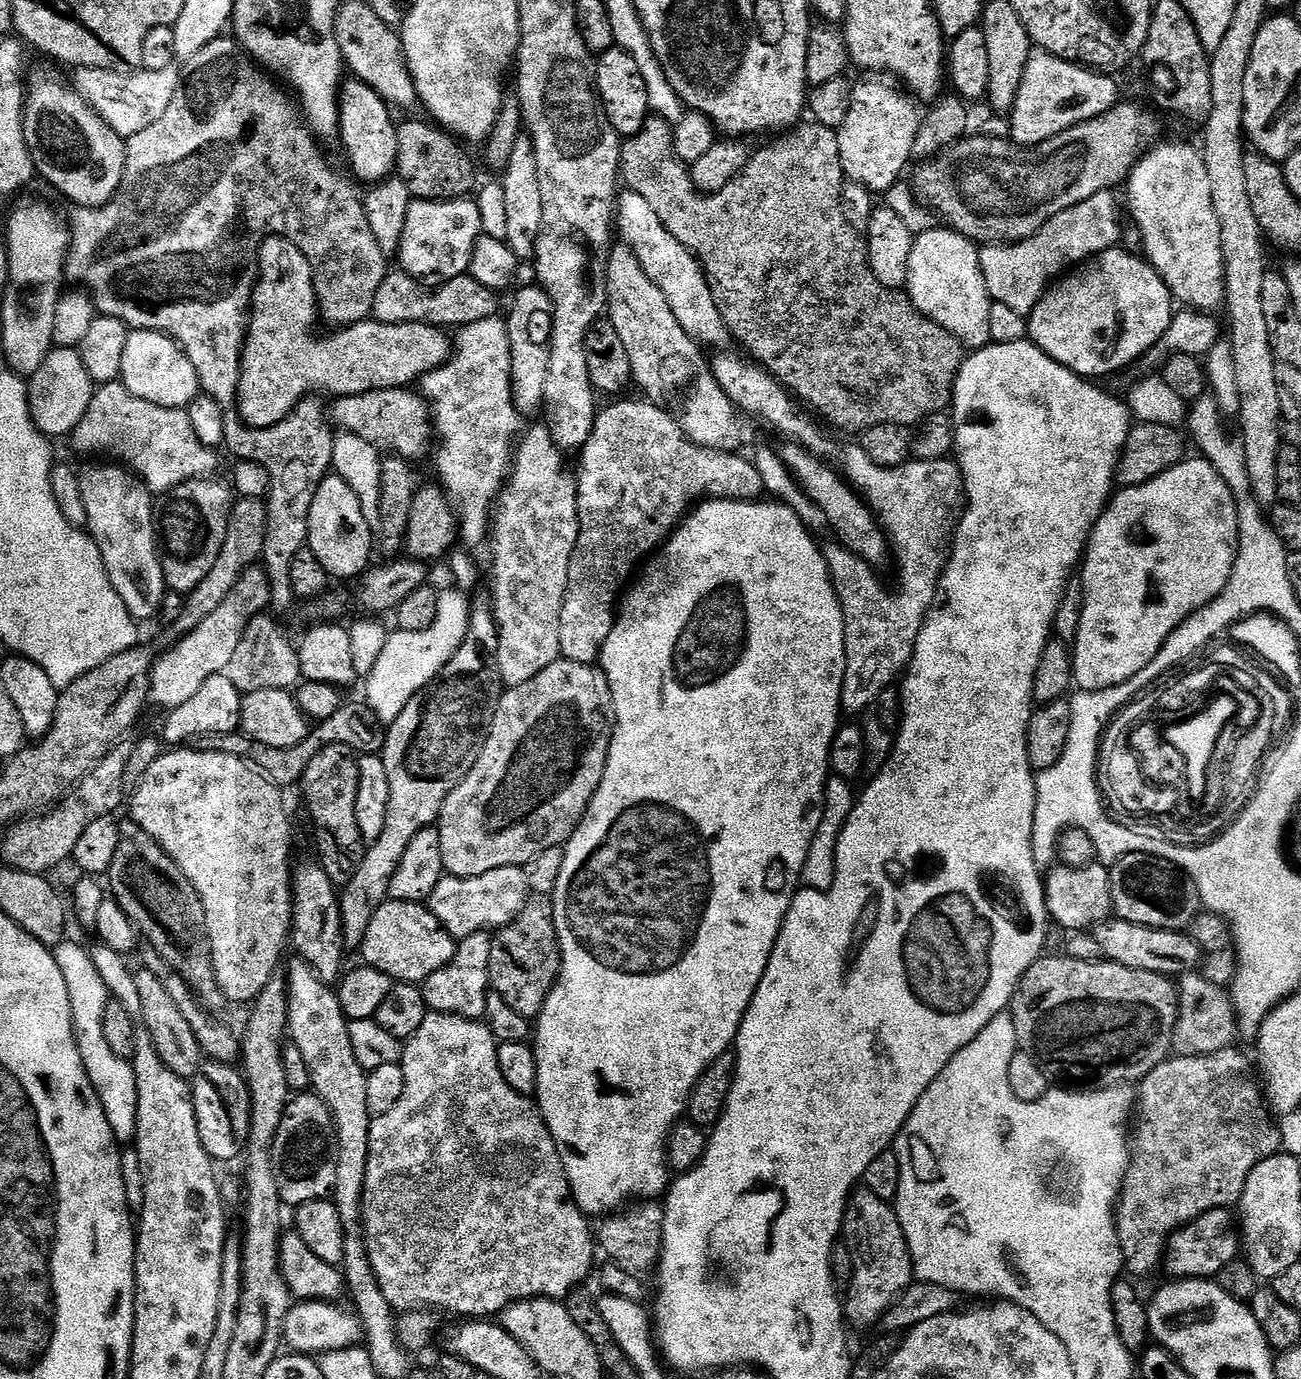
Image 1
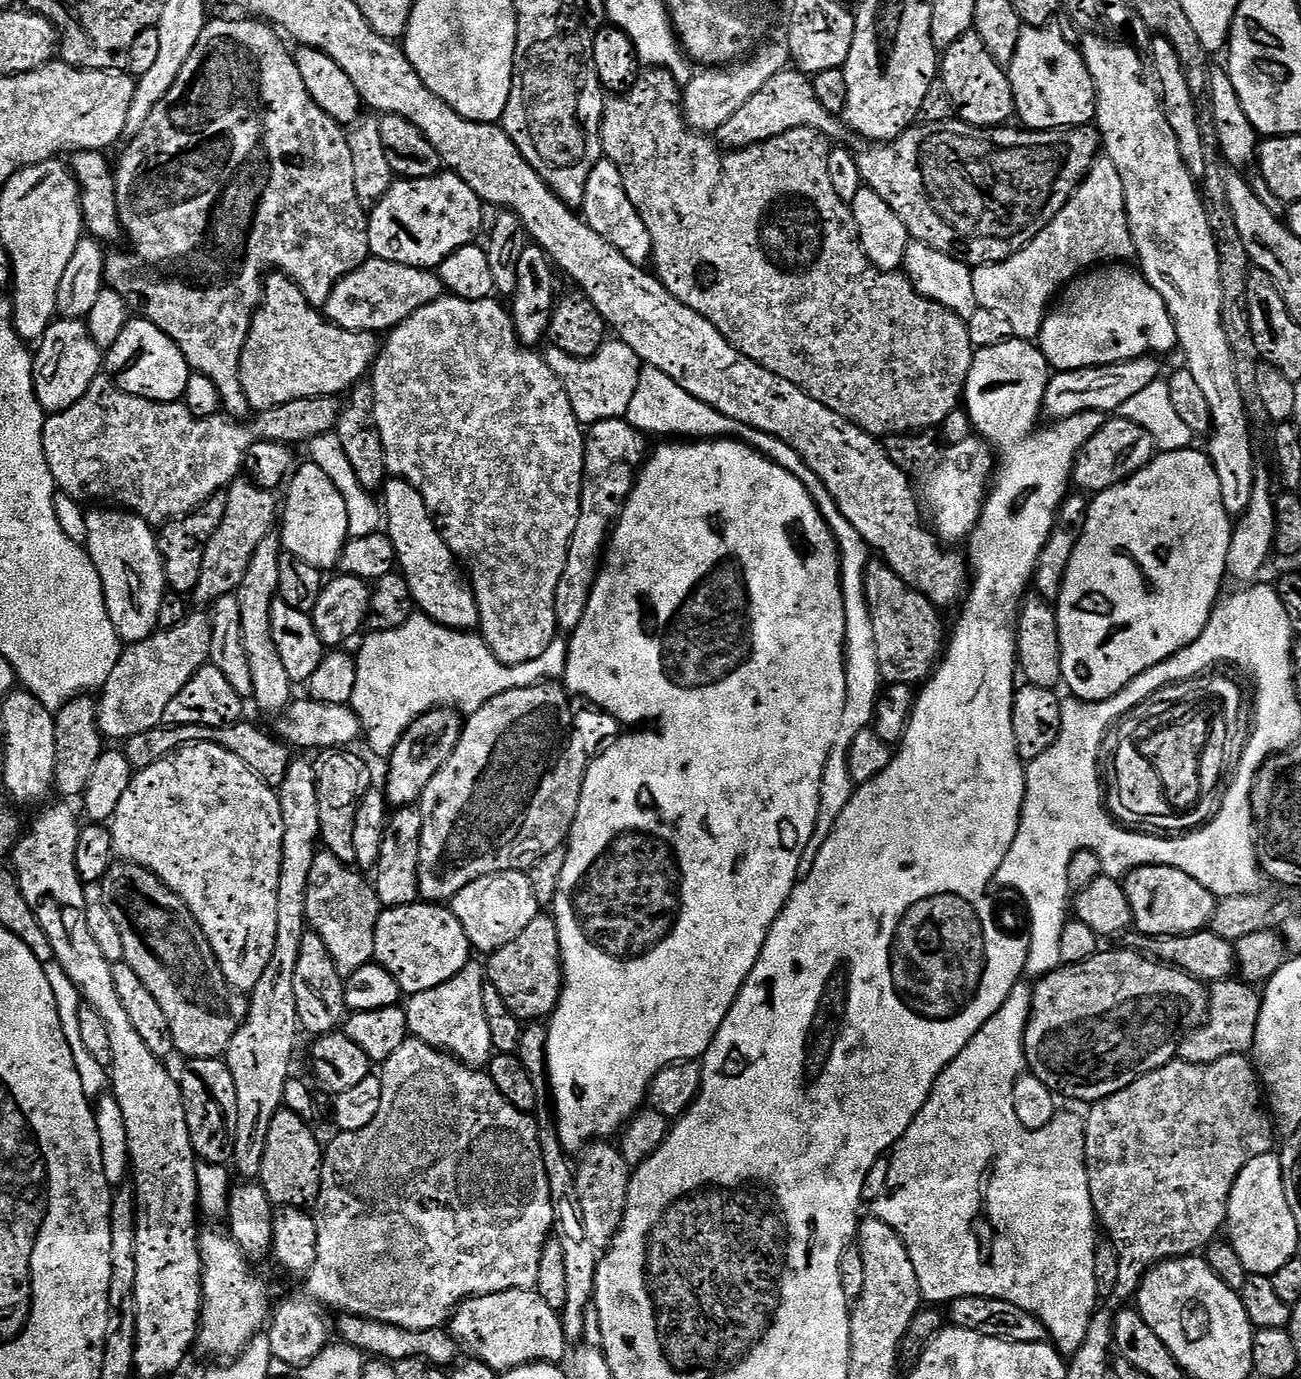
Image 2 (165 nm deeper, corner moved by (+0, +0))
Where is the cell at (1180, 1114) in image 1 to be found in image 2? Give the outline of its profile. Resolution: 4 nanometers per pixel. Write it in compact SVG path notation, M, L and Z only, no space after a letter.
M1241 1054L1239 1056L1223 1056L1214 1062L1213 1064L1189 1064L1187 1060L1175 1059L1171 1060L1166 1066L1162 1066L1158 1070L1154 1070L1150 1074L1146 1074L1142 1078L1138 1078L1130 1086L1126 1086L1122 1090L1118 1090L1114 1095L1107 1096L1105 1100L1097 1100L1091 1105L1092 1108L1092 1120L1090 1116L1090 1123L1087 1125L1086 1131L1090 1137L1091 1147L1094 1149L1094 1159L1090 1164L1090 1173L1091 1178L1091 1194L1092 1194L1092 1204L1096 1208L1096 1215L1098 1217L1099 1223L1102 1225L1103 1231L1104 1228L1108 1231L1108 1236L1112 1239L1112 1248L1116 1251L1116 1256L1120 1259L1120 1269L1116 1272L1116 1296L1120 1300L1128 1300L1137 1295L1140 1291L1140 1282L1144 1278L1144 1273L1148 1271L1149 1268L1163 1262L1166 1260L1179 1260L1183 1257L1190 1256L1200 1251L1207 1249L1208 1245L1213 1243L1217 1239L1216 1236L1221 1235L1222 1229L1225 1227L1226 1221L1228 1219L1228 1203L1230 1202L1230 1194L1234 1190L1236 1185L1236 1179L1238 1174L1242 1174L1242 1170L1249 1164L1254 1158L1258 1158L1262 1154L1273 1151L1274 1145L1272 1145L1272 1128L1274 1132L1274 1120L1270 1115L1269 1109L1266 1107L1266 1096L1262 1091L1262 1081L1258 1075L1258 1068L1255 1063L1247 1055Z

